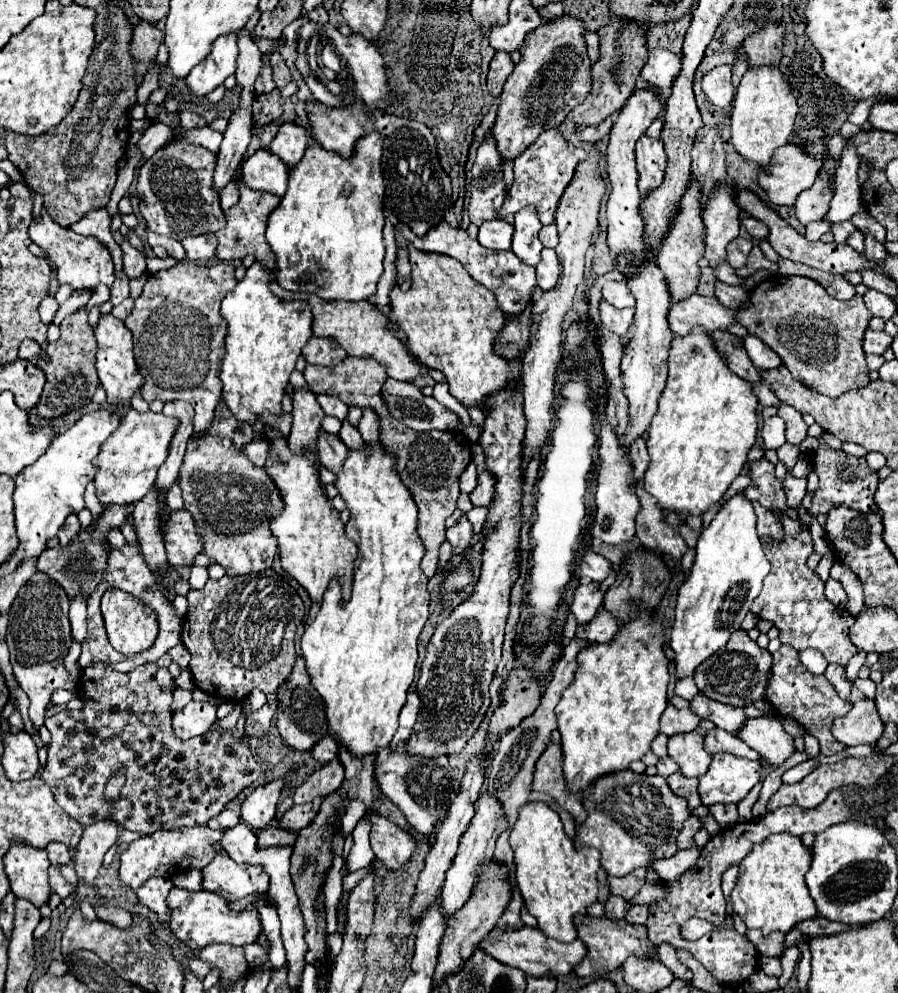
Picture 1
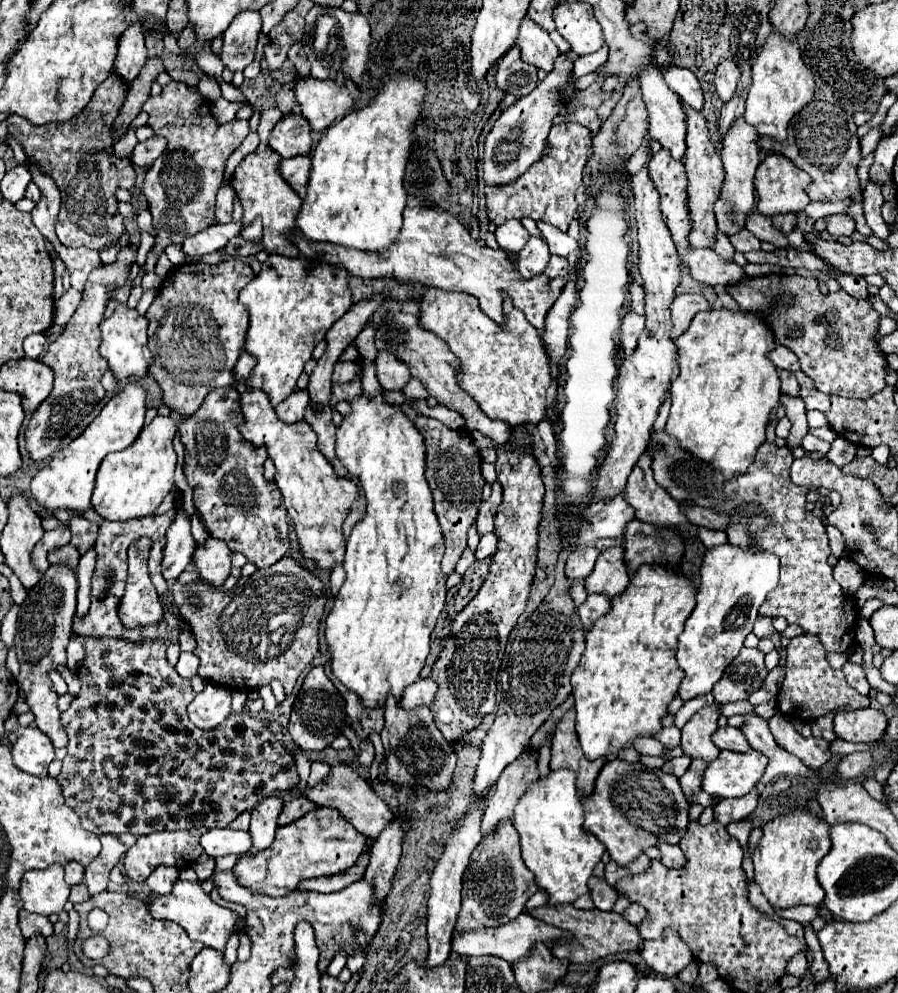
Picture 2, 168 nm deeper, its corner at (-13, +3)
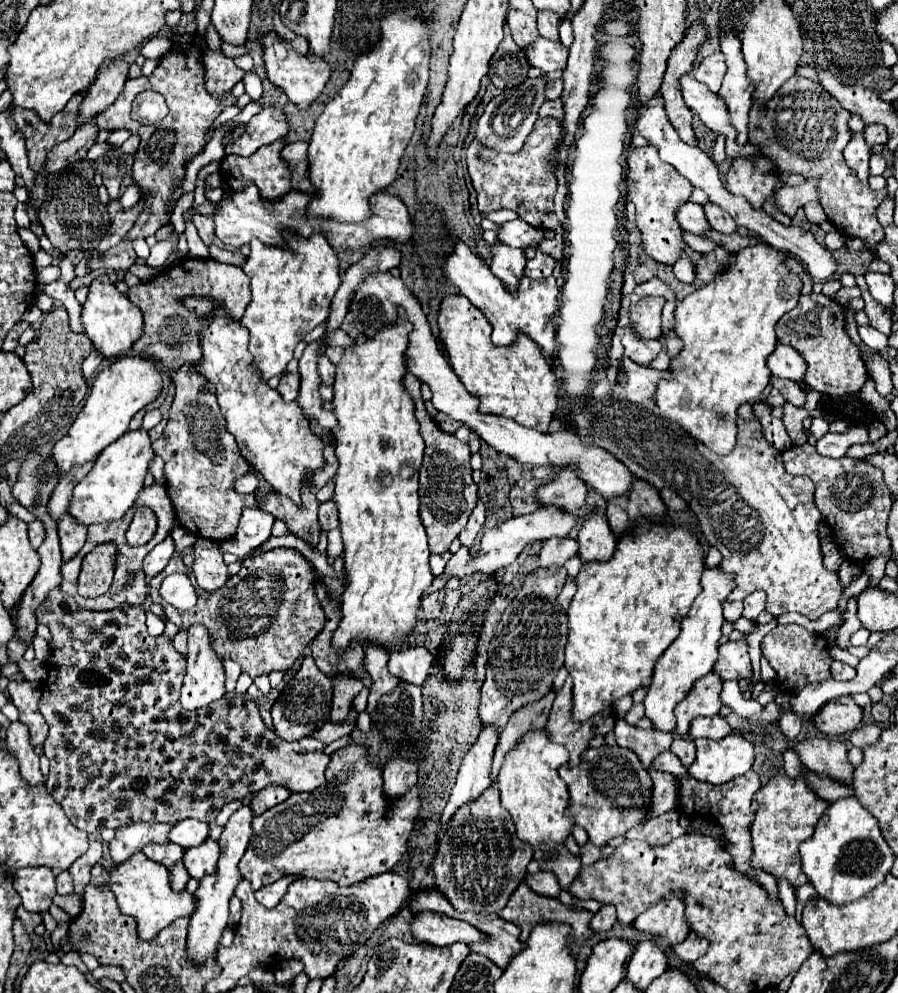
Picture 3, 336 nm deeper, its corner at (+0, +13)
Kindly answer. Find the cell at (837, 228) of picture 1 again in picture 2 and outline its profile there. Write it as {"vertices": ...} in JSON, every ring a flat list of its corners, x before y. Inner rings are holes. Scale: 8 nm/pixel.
{"vertices":[[833,215,827,217,827,233,831,237,841,237,841,235,851,235,855,231,855,221,849,215]]}

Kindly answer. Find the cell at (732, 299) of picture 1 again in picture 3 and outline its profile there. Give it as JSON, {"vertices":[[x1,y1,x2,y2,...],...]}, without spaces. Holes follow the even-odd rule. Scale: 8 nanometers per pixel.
{"vertices":[[770,377,770,383,772,383,772,387,776,387,780,393,782,393,782,397,788,401,788,403,792,403,792,405,796,405,796,407,804,407,804,401,806,401,806,397,804,397,804,393,800,391,800,387,798,387,798,383,794,383,794,381,790,381,790,379,778,379,778,377]]}

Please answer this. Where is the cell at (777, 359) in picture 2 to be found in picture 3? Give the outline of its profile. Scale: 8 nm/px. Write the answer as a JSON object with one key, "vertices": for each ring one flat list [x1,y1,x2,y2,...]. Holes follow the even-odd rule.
{"vertices":[[776,345,776,349,768,357,768,367,772,375,782,377,782,379,792,379,796,383,802,381,804,371,806,371,806,363,800,357,800,353,786,345]]}

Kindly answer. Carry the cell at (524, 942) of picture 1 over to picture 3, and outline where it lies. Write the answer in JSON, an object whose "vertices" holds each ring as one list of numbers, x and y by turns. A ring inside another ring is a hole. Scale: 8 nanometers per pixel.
{"vertices":[[422,911,416,915,416,921,412,923,412,935,416,937,416,941,422,943,430,943,430,945,452,945,452,943,476,943,476,941,484,941,486,935,482,935,482,931,478,931,478,927,448,917,448,915,438,915,438,913,430,913,430,911]]}

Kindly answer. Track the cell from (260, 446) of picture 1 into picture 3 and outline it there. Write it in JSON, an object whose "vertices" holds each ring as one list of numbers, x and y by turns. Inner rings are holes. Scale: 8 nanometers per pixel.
{"vertices":[[246,473,244,477,240,477,236,483,234,483,236,491,246,495,246,493,254,493,256,487,258,487,258,475,256,473]]}

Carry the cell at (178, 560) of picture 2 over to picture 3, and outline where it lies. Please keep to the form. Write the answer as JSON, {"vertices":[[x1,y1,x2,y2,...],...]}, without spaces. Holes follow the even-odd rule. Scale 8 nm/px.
{"vertices":[[168,535,162,543,158,543,148,555,146,555,146,559,144,559,144,573,146,573,146,577,154,577,154,575,158,575,166,565,168,565,168,561,170,561,170,557,174,555,174,541,172,541,172,537]]}

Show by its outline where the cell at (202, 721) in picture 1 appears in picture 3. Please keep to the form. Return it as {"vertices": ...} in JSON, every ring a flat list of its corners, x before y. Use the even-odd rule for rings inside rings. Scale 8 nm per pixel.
{"vertices":[[192,625,188,629,188,671,180,691,180,703,188,711,208,707,218,701,224,691,224,669,210,647,208,629]]}

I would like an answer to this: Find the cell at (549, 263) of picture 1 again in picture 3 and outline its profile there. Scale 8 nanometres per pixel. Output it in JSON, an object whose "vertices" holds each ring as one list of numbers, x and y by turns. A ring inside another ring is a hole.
{"vertices":[[536,251,536,257,526,263,524,273,530,279,544,279,552,275,552,269,554,269,554,259,542,251]]}

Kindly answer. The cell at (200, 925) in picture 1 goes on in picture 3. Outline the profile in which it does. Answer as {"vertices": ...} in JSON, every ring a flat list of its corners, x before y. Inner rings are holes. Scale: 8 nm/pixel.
{"vertices":[[136,853,126,863,110,869,110,889,118,899,120,911,136,919,140,939,154,939,154,935,158,935,158,931,162,931,166,925,174,923,174,919,194,915,196,897,186,889,176,893,170,887,170,873,166,867,154,863,152,859,146,859,142,853]]}

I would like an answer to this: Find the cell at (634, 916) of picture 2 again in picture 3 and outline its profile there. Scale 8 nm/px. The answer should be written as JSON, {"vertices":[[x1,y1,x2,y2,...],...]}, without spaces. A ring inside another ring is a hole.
{"vertices":[[602,905,600,911,592,917,590,927,594,931,608,931,616,923,616,909,614,905]]}

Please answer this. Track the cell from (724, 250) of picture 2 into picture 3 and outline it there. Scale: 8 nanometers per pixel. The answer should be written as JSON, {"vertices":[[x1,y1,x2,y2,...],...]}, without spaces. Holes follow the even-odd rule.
{"vertices":[[684,203,678,211,678,223,684,231,694,233,696,237,706,237,706,233,712,229,706,215,704,215,704,207,696,205,696,203]]}

